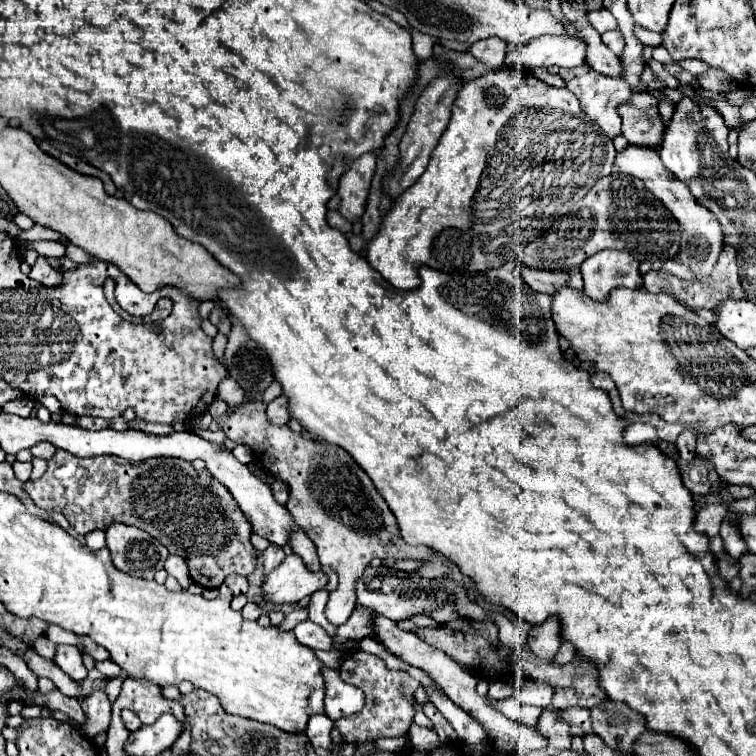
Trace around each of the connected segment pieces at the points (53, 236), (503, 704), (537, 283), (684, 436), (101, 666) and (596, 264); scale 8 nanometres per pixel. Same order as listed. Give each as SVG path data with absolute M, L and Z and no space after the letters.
M35 224L31 229L21 232L21 237L18 238L19 241L56 241L59 242L61 239L61 234L50 228L44 227L39 224Z
M504 698L504 700L492 700L492 702L494 702L494 708L506 712L508 718L512 718L516 722L522 722L526 726L536 726L536 722L540 718L540 712L542 712L542 708L528 706L524 702L518 702L516 698Z
M516 266L516 270L522 274L524 282L538 292L546 292L552 294L554 288L564 286L568 274L564 270L530 270L528 266Z
M686 430L678 436L676 440L676 448L678 448L678 454L682 460L690 462L694 458L694 448L696 448L696 438L694 438L694 432Z
M104 660L104 662L96 662L96 668L106 676L106 678L114 678L114 676L122 676L122 668L116 666L116 662L112 660Z
M602 250L582 262L582 278L584 278L584 294L592 300L604 300L612 288L638 288L642 284L642 276L638 270L640 262L622 250Z

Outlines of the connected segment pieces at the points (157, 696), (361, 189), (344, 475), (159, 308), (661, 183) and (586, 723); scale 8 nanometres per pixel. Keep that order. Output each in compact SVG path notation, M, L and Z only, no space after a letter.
M124 680L122 692L112 704L112 710L116 714L120 712L120 716L122 709L134 710L142 724L152 724L164 712L170 712L184 722L184 706L180 702L166 700L162 696L162 690L148 680Z
M366 152L358 160L354 160L350 170L340 178L338 186L338 196L342 198L340 214L350 222L360 218L364 212L374 168L376 168L376 156L372 152Z
M244 402L234 408L222 422L222 428L230 440L252 448L254 460L262 464L272 476L284 480L290 486L290 500L286 508L294 516L296 524L308 534L318 548L320 564L330 566L338 574L338 588L330 592L326 604L326 618L330 624L340 626L348 620L356 606L354 584L372 558L396 558L418 560L422 568L416 572L424 578L448 578L450 568L446 560L432 548L410 546L398 532L396 516L374 488L368 474L352 460L352 456L340 446L302 438L288 426L274 426L266 420L264 402Z
M162 298L162 300L158 300L158 304L156 304L156 310L154 310L152 314L148 314L148 316L142 316L142 318L130 316L130 322L156 322L156 320L162 320L162 318L166 318L166 316L170 314L170 310L172 310L172 302Z
M628 146L624 152L620 152L616 156L616 168L620 172L628 172L636 178L640 178L646 188L672 212L672 216L678 220L680 224L680 252L678 252L678 262L688 266L694 274L696 280L702 280L706 276L710 276L710 272L714 270L718 256L722 252L724 246L724 234L720 228L720 222L716 222L716 218L712 218L710 210L704 210L704 206L700 206L696 202L696 198L692 198L692 192L688 190L688 186L684 186L684 182L680 182L662 162L656 150L650 148L640 148L640 146Z
M574 706L574 708L566 708L562 714L568 722L572 724L580 724L584 733L593 733L592 722L588 708L582 706Z

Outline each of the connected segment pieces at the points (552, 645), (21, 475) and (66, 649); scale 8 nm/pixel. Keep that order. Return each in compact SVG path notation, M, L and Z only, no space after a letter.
M548 618L528 632L528 646L542 660L552 660L560 644L560 622L556 622L556 618Z
M15 461L12 464L14 472L16 472L16 478L20 480L20 482L26 482L28 478L30 478L30 474L32 472L31 462L19 462Z
M60 644L56 648L56 656L54 662L72 678L72 680L84 680L86 678L86 668L82 664L82 654L76 646L68 646L68 644Z

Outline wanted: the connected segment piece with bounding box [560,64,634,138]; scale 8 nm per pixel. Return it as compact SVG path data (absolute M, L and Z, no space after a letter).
M582 64L580 68L562 68L560 76L566 82L566 88L576 94L576 98L580 100L580 108L604 130L604 134L608 134L610 138L616 138L620 132L620 124L622 118L618 114L618 108L628 102L628 98L632 98L634 90L628 90L628 82L620 80L620 78L608 78L596 70L592 70L588 64Z

